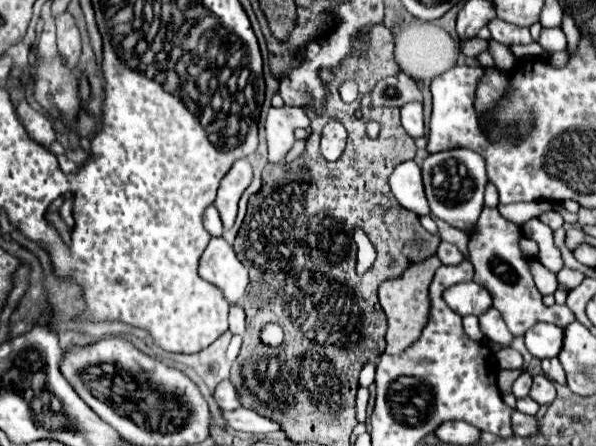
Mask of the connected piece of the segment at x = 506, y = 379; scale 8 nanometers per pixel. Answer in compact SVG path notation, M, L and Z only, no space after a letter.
M513 369L513 371L499 371L497 375L497 385L501 389L501 393L507 393L513 385L513 381L523 373L523 369Z

